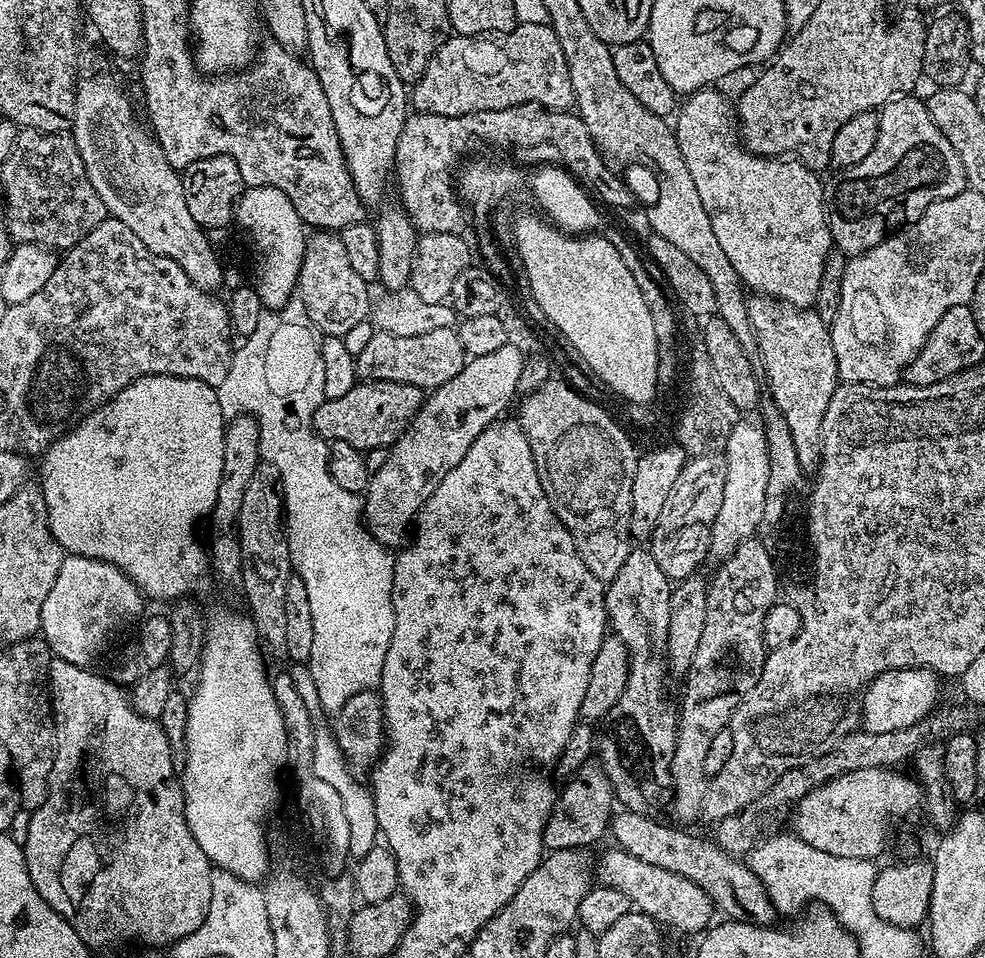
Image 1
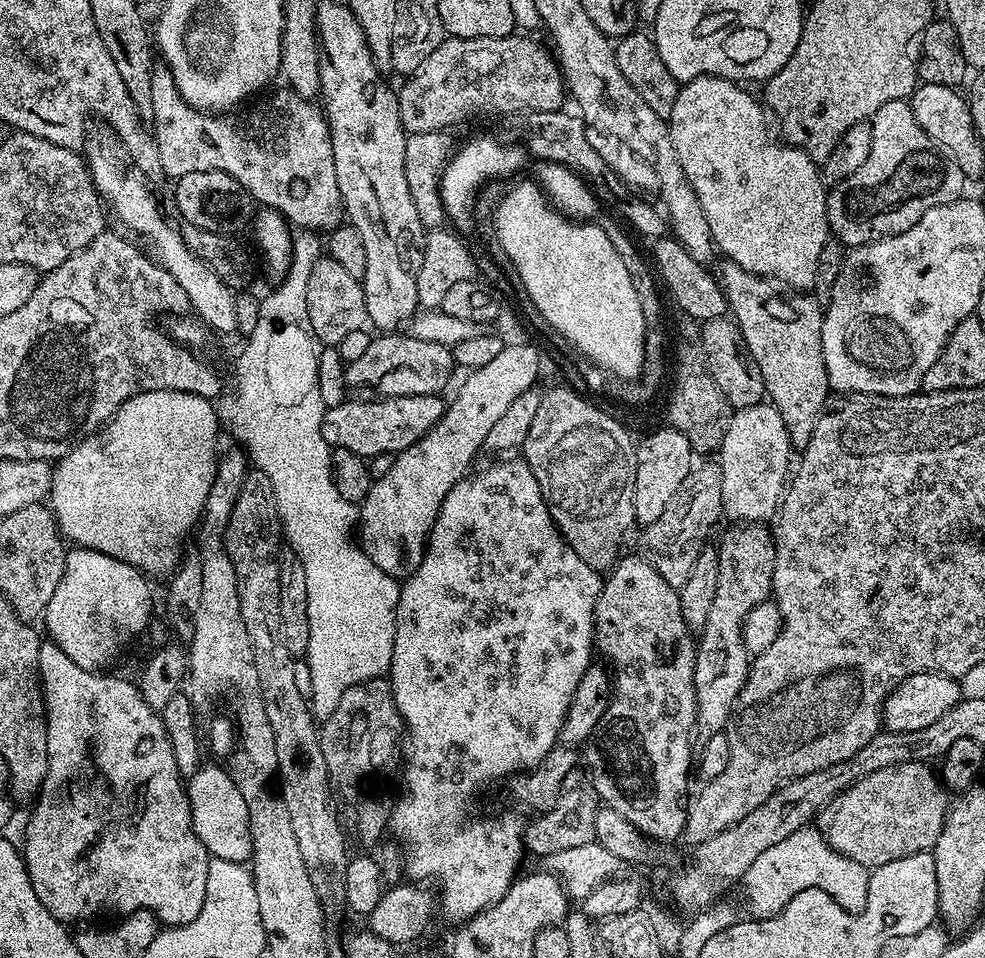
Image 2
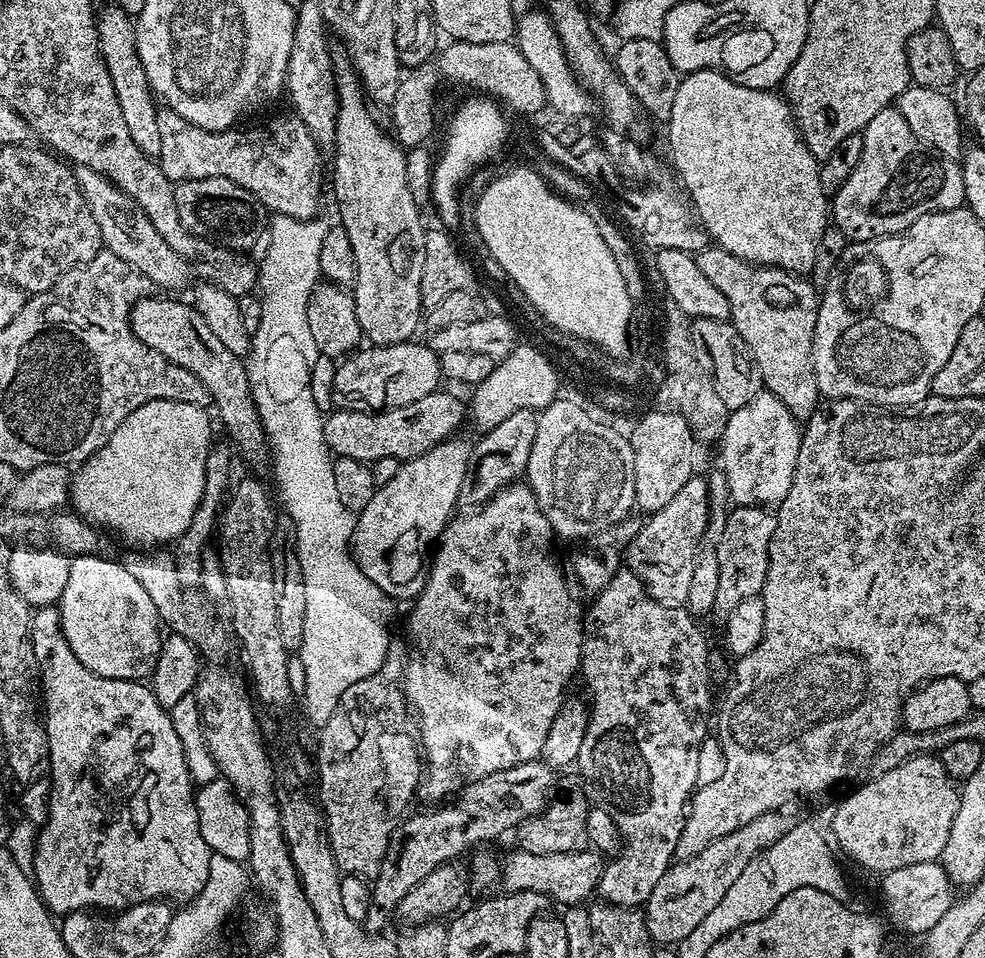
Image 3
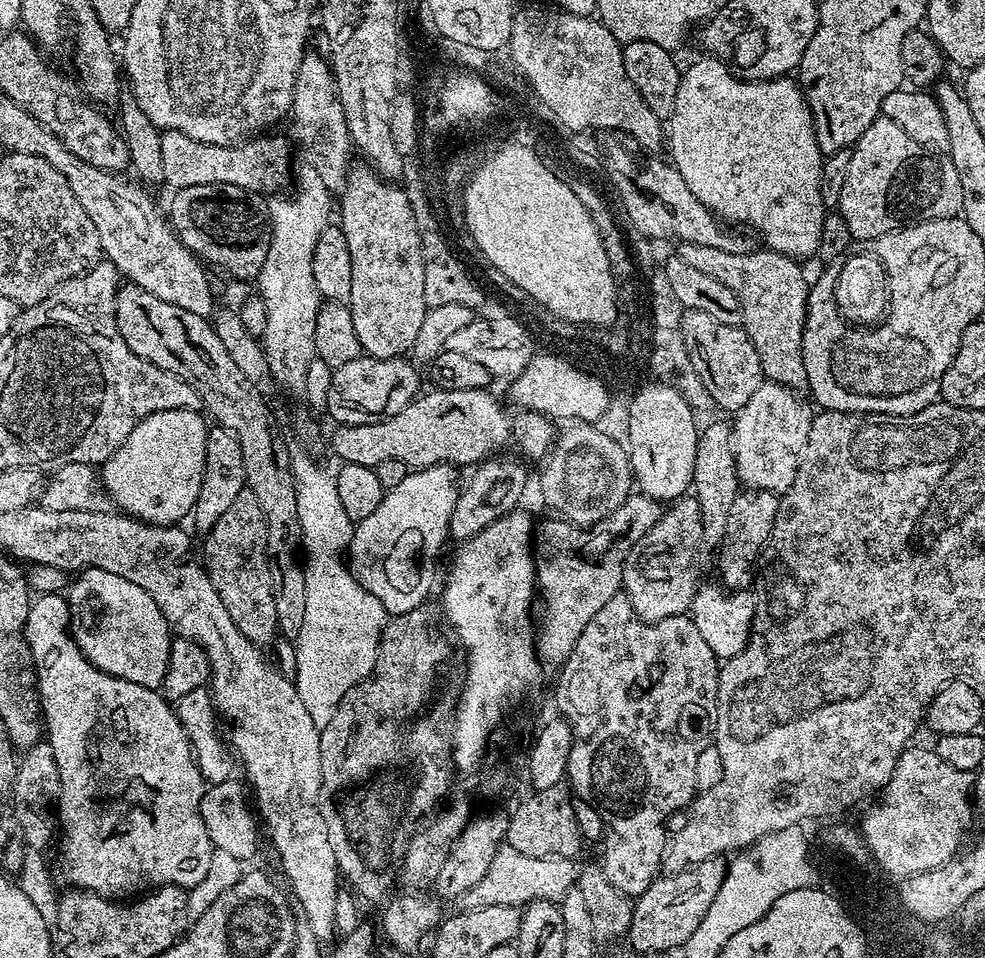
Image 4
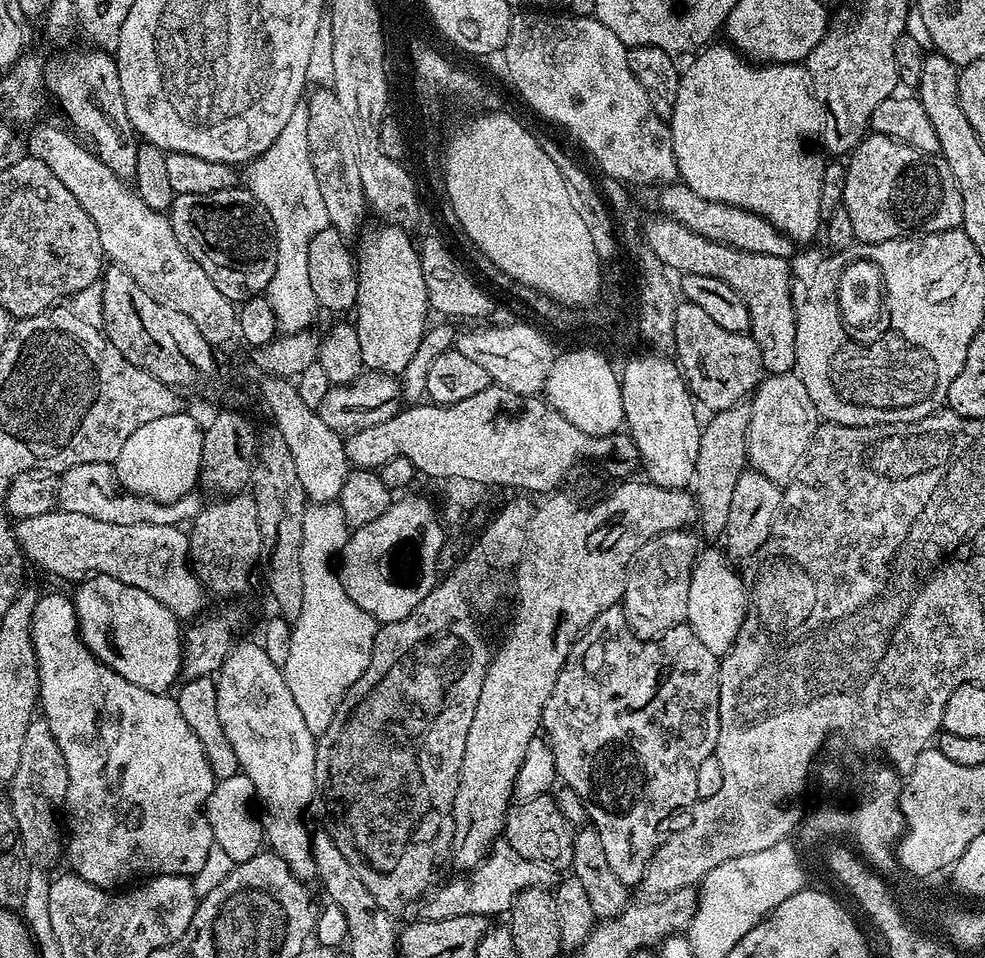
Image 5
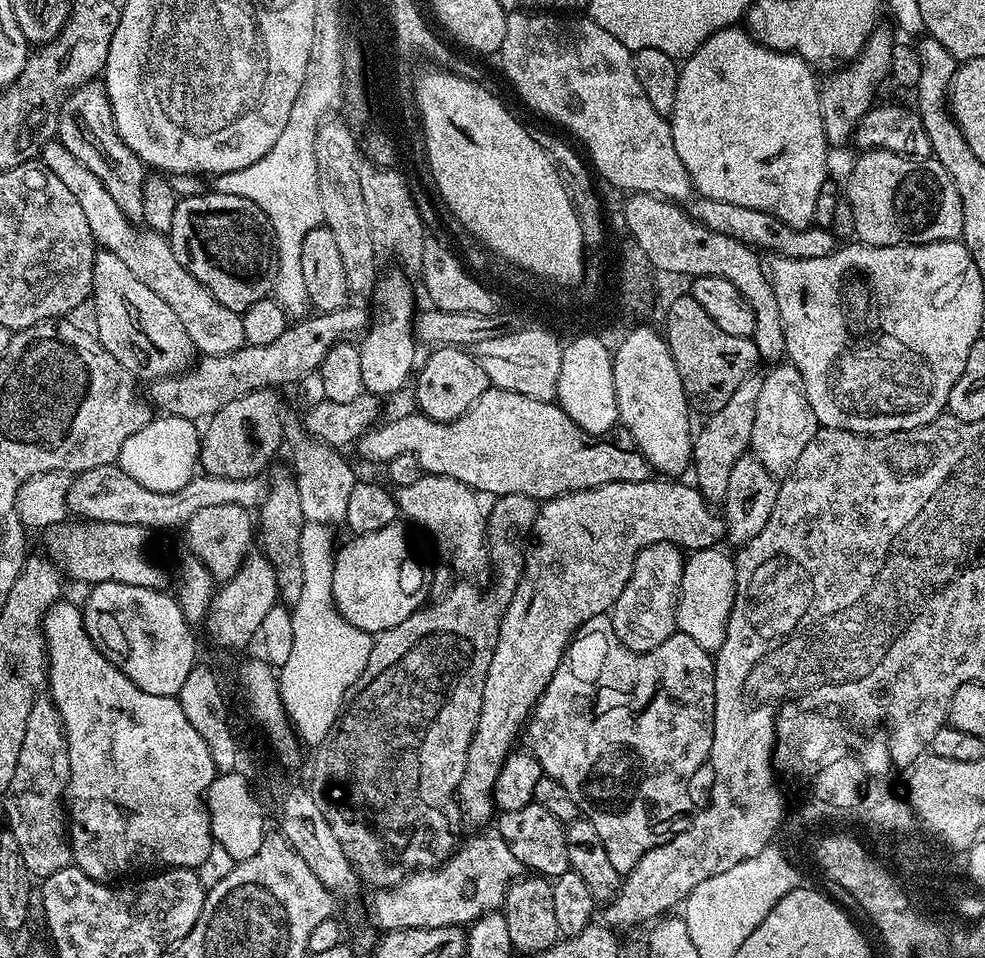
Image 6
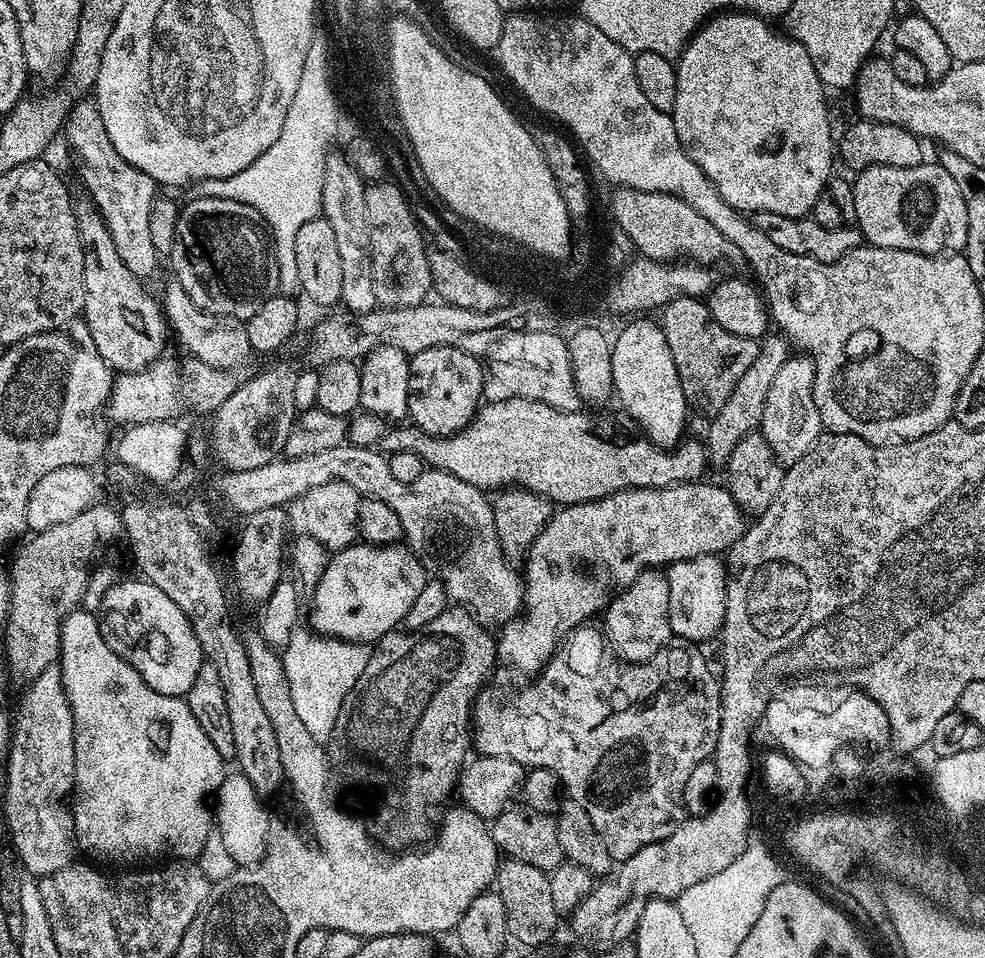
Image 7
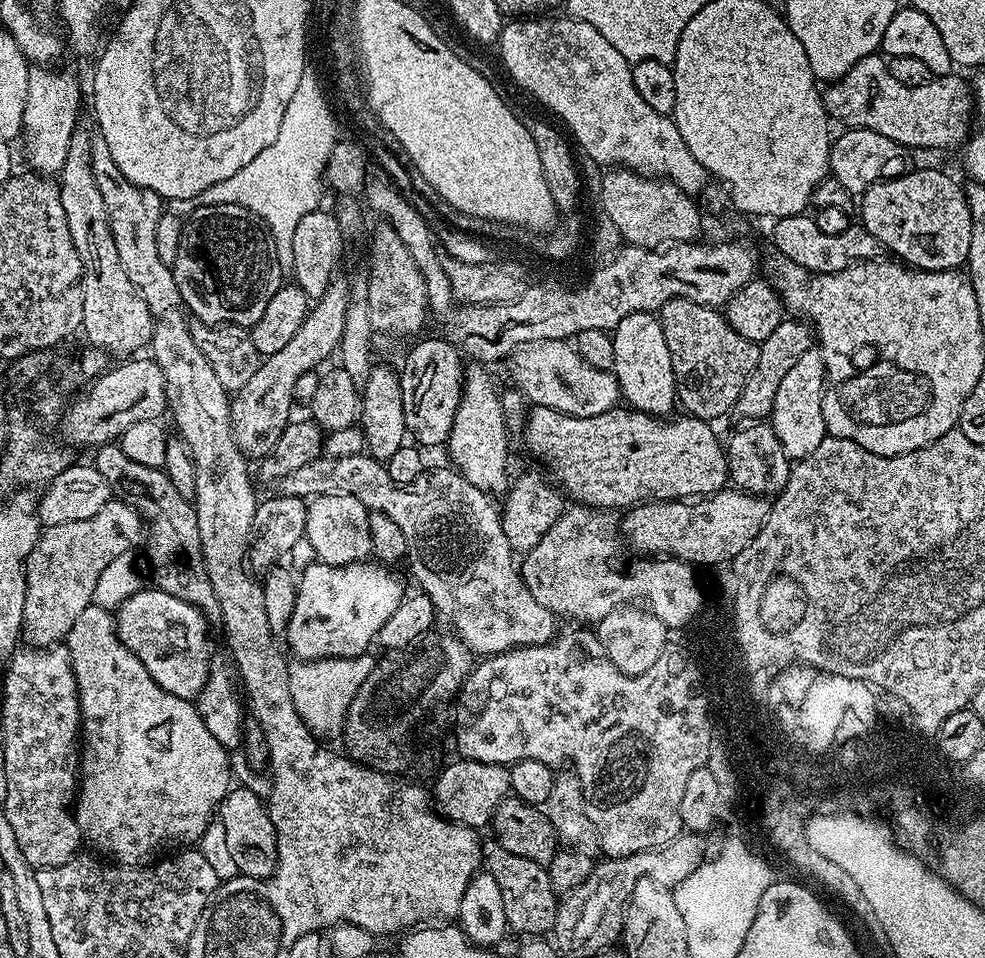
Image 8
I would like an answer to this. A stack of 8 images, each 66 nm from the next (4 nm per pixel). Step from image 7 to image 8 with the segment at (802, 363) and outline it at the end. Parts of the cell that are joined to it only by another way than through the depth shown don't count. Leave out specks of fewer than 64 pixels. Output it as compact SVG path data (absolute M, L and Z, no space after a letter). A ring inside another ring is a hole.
M819 347L806 350L798 359L786 378L779 383L778 392L774 396L770 423L774 434L778 434L778 442L782 442L782 450L789 461L795 462L806 458L824 440L826 429L822 402L824 401L824 359Z

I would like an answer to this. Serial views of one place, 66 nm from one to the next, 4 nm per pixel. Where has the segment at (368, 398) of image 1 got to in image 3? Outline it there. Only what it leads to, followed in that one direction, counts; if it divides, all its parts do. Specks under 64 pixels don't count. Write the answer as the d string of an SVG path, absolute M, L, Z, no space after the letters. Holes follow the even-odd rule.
M437 390L426 394L426 398L418 398L418 402L410 402L410 406L401 408L386 408L383 410L360 410L364 412L339 412L333 411L324 421L324 441L331 450L333 457L354 458L371 462L378 458L398 458L401 462L412 460L426 450L438 446L444 440L455 437L456 432L466 420L466 404L456 396L451 396L445 390Z

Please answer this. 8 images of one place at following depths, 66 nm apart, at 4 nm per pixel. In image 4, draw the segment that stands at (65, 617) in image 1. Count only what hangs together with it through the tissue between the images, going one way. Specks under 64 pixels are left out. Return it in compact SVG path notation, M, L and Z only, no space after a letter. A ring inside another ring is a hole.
M85 568L73 580L76 581L72 589L71 584L67 589L66 599L72 619L72 636L82 654L106 674L138 686L159 689L164 682L166 662L170 662L174 633L162 610L158 610L158 602L154 602L142 586L118 578L118 574L110 574L110 570Z

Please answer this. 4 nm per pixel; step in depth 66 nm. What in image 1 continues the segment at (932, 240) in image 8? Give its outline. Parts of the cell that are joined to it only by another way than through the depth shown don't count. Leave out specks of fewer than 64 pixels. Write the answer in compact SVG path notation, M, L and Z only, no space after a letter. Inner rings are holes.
M916 94L897 96L889 100L878 112L878 142L874 142L874 150L858 162L858 166L850 166L839 173L832 188L826 192L826 215L828 229L832 235L833 245L843 252L845 257L861 256L866 250L878 246L897 230L905 226L915 225L918 218L936 200L954 198L954 194L965 191L966 181L962 162L958 154L954 154L954 146L946 142L946 134L934 126L934 118L930 118L928 105Z

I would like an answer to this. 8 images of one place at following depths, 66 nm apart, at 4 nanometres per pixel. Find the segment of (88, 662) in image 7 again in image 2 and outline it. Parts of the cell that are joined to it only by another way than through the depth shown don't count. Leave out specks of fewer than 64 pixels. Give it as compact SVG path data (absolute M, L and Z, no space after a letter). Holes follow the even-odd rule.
M44 642L44 643L41 643L41 645L40 645L40 653L39 653L39 654L38 654L38 666L39 666L39 667L40 667L40 685L42 685L42 686L43 686L43 687L44 687L44 709L45 709L45 710L46 710L46 714L47 714L47 715L48 715L48 729L47 729L47 730L46 730L46 750L47 750L47 751L48 751L48 769L47 769L47 770L46 770L46 778L45 778L45 779L44 779L44 785L42 785L42 787L40 787L40 794L39 794L39 797L38 797L38 799L37 799L37 800L36 800L36 801L35 801L35 804L34 804L34 807L33 807L33 808L32 808L32 809L31 809L31 815L32 815L32 816L31 816L31 818L30 818L30 822L29 822L29 826L28 826L28 829L27 829L27 830L26 830L26 838L25 838L25 844L24 844L24 847L23 847L23 849L22 849L22 855L23 855L23 857L24 857L24 865L25 865L25 866L26 866L26 870L27 870L27 871L28 871L28 873L29 873L29 874L30 874L30 886L34 886L34 894L38 894L38 902L42 902L42 906L46 906L46 910L50 910L50 914L54 914L54 918L58 918L58 919L59 919L59 920L62 920L62 921L65 921L65 922L71 922L71 920L76 920L76 919L80 919L80 920L84 920L84 919L86 919L86 918L87 918L87 916L92 916L92 915L94 915L94 914L95 914L95 912L120 912L120 913L116 913L116 914L129 914L129 913L132 913L132 912L152 912L152 913L153 913L153 914L154 914L154 915L155 915L155 916L156 916L156 919L157 919L157 921L159 921L159 923L160 923L160 924L161 924L161 925L164 925L164 926L171 926L171 925L173 925L173 924L185 924L185 923L186 923L186 922L194 922L194 918L198 918L198 913L200 913L200 912L201 912L201 910L202 910L202 902L206 902L206 870L207 870L207 869L208 869L208 861L209 861L209 859L210 859L210 857L209 857L209 854L208 854L208 851L207 851L207 850L206 850L206 846L202 846L202 842L201 842L201 841L200 841L200 839L199 839L199 838L198 838L198 834L194 834L194 826L193 826L193 825L192 825L192 811L191 811L191 810L190 810L190 806L189 806L189 805L188 805L188 793L187 793L187 791L186 791L186 784L185 784L185 781L184 781L184 780L183 780L183 779L182 779L182 774L181 774L181 772L180 772L180 771L179 771L179 770L178 770L178 762L174 762L174 750L170 750L170 738L166 738L166 730L165 730L165 729L164 729L164 723L162 723L162 721L160 721L160 714L159 714L159 712L155 712L155 710L153 710L153 709L152 709L152 708L151 708L151 707L150 707L150 706L146 706L146 702L145 702L145 701L144 701L144 699L143 699L143 698L142 698L142 694L141 694L141 693L140 693L140 690L139 690L139 687L137 687L137 685L136 685L136 684L135 684L135 683L133 683L133 681L132 681L132 684L131 684L131 682L130 682L130 681L128 681L128 680L123 680L123 678L122 678L122 677L120 677L120 676L104 676L104 675L108 675L108 674L101 674L101 673L100 673L100 672L99 672L99 671L94 671L94 672L88 672L88 671L87 671L87 670L86 670L86 669L85 669L85 668L83 668L83 667L82 667L82 666L78 666L78 662L73 662L73 661L72 661L72 659L71 659L71 658L70 658L70 657L68 657L68 655L66 655L66 654L65 654L65 652L63 652L63 651L62 651L62 650L61 650L61 648L60 648L60 647L58 647L58 645L57 645L57 644L54 644L54 643L51 643L51 642Z

